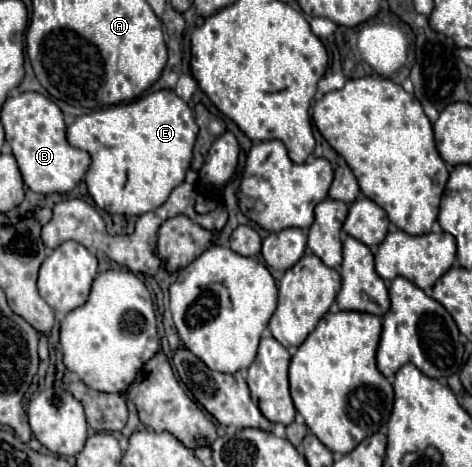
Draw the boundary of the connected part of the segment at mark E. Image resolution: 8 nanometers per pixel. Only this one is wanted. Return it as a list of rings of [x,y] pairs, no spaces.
[[[172,90],[152,92],[129,102],[103,107],[86,116],[78,116],[66,132],[68,142],[74,148],[86,150],[92,156],[92,164],[86,172],[88,194],[94,198],[98,208],[120,216],[140,216],[142,212],[156,210],[168,199],[172,190],[184,182],[196,134],[198,126],[192,110]]]

